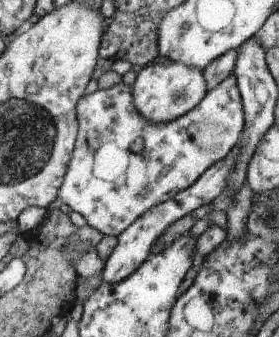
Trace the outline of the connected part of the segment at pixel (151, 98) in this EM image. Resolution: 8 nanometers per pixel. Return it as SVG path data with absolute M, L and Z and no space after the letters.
M155 61L145 66L136 76L133 84L137 109L151 123L168 122L183 117L195 109L209 93L209 84L203 70L173 61L170 63Z

